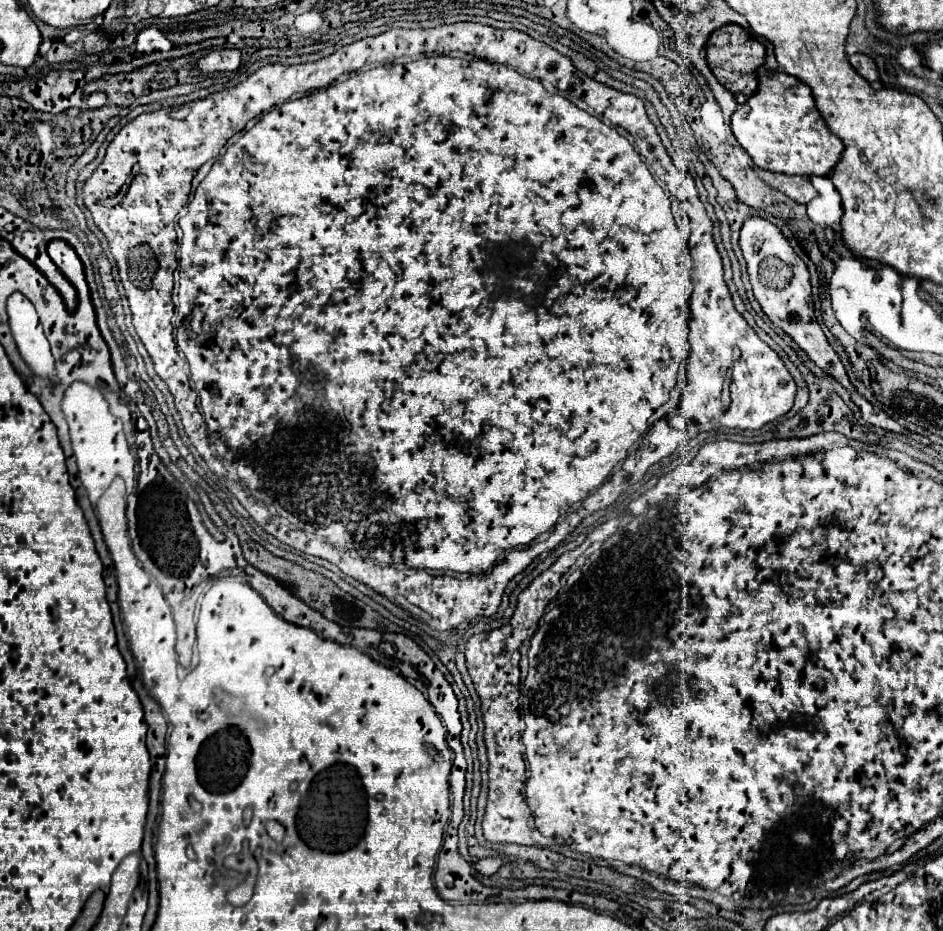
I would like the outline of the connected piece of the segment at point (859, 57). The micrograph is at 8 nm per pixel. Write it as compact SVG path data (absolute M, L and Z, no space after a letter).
M855 54L855 56L849 56L849 62L851 62L851 66L853 66L867 82L879 80L877 66L875 66L875 62L873 62L869 56L865 56L865 54Z

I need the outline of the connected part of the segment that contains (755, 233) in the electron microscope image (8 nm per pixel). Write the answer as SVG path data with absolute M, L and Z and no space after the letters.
M753 216L753 218L747 218L743 222L739 244L741 244L743 256L745 256L745 262L747 262L747 268L749 268L749 280L753 284L753 294L755 294L757 302L761 304L763 312L769 316L769 320L775 326L783 328L799 344L799 348L805 350L807 356L819 368L823 368L823 372L833 376L837 382L841 382L849 390L851 400L859 406L861 416L863 416L865 422L869 422L869 424L873 424L877 428L883 428L883 430L899 432L899 422L895 422L891 416L887 416L881 408L867 402L853 388L853 384L849 382L847 372L845 372L837 352L827 342L827 338L825 338L825 334L823 334L823 330L821 330L821 326L819 326L819 322L815 318L813 298L811 298L811 284L809 284L809 270L807 270L805 262L793 252L793 248L789 246L789 242L781 234L781 230L775 224L767 222L765 218Z

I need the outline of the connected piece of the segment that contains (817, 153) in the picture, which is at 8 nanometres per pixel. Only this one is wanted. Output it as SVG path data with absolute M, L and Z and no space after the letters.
M759 68L759 88L731 116L731 130L737 142L761 170L799 176L827 176L843 154L843 142L827 128L815 108L811 90L797 78Z

